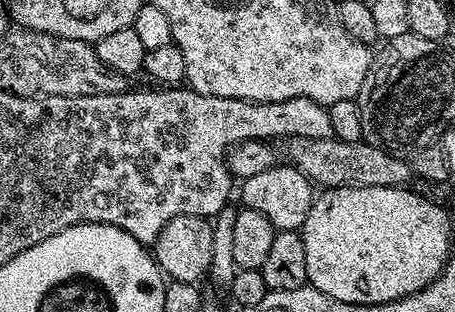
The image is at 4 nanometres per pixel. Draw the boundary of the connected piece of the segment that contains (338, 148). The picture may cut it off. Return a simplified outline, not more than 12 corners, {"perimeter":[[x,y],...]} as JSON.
{"perimeter":[[288,139],[317,188],[400,186],[404,157],[372,142]]}

